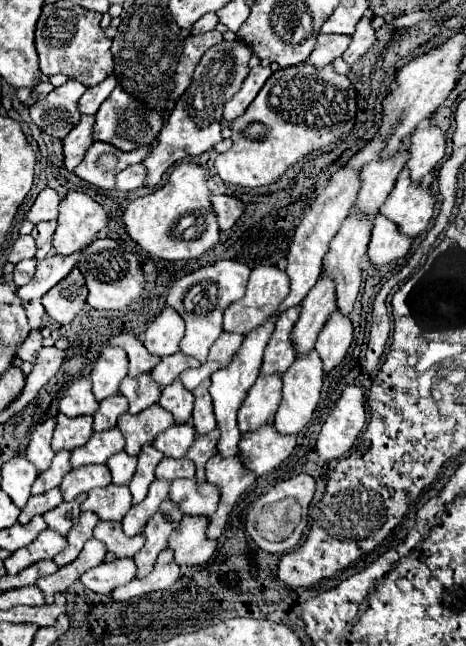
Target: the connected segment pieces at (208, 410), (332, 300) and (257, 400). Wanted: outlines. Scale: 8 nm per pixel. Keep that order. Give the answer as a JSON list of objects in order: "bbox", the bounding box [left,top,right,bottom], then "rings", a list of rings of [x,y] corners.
[{"bbox":[192,382,216,434],"rings":[[[202,382],[192,394],[196,398],[194,402],[194,412],[192,412],[192,424],[198,434],[208,434],[210,430],[216,428],[216,418],[212,412],[212,398],[208,394],[210,382]]]},{"bbox":[292,272,336,354],"rings":[[[322,272],[316,286],[304,298],[300,318],[292,330],[292,342],[298,354],[314,348],[318,332],[332,310],[336,310],[336,284]]]},{"bbox":[238,374,282,432],"rings":[[[280,374],[258,376],[238,410],[240,432],[256,430],[264,422],[268,422],[270,416],[276,414],[280,398],[282,398],[282,376]]]}]

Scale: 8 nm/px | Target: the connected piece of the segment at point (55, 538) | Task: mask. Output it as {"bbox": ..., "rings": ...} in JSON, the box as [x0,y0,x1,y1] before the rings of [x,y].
{"bbox":[4,528,66,574],"rings":[[[46,528],[32,544],[16,550],[8,560],[4,560],[8,574],[18,574],[20,570],[28,568],[30,564],[46,558],[54,558],[66,546],[66,536],[56,534],[56,530]]]}

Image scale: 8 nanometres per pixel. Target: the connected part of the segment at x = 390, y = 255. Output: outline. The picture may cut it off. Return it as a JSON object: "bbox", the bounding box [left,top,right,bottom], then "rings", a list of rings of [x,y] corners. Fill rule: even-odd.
{"bbox":[368,214,414,266],"rings":[[[378,214],[368,244],[368,256],[372,264],[384,266],[396,262],[398,258],[404,258],[412,242],[414,238],[408,238],[408,234],[400,234],[400,230],[396,230],[396,224],[390,218]]]}

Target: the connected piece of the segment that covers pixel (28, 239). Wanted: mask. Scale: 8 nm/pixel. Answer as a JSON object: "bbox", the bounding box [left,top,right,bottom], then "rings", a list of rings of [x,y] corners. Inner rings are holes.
{"bbox":[8,236,36,264],"rings":[[[18,236],[12,250],[10,250],[10,254],[8,254],[8,262],[18,264],[24,258],[34,258],[34,254],[36,254],[34,238],[32,236]]]}

